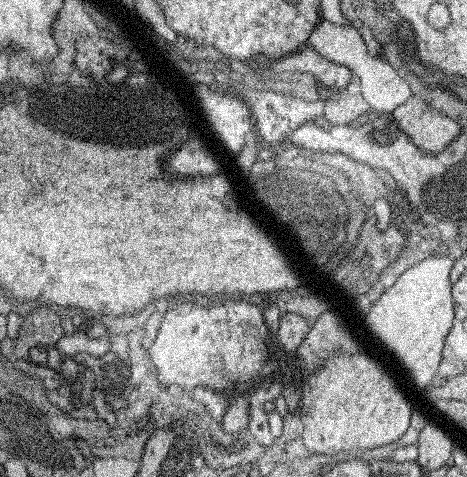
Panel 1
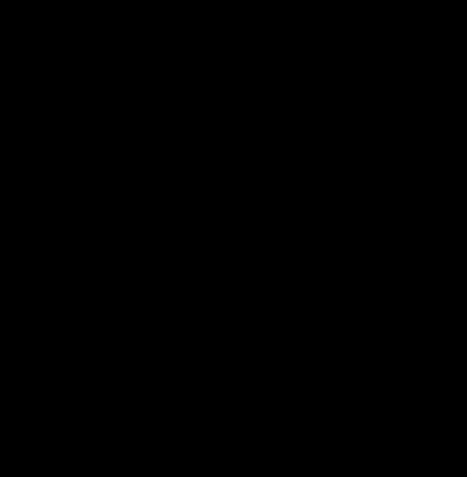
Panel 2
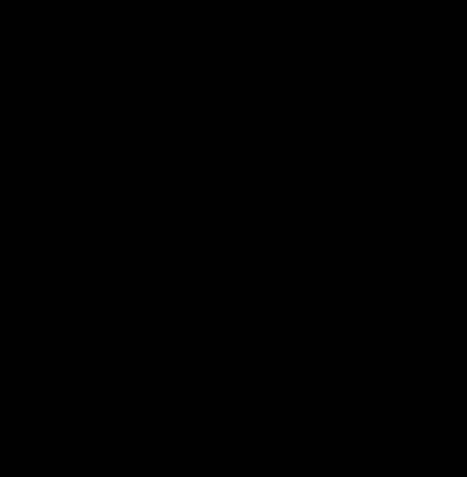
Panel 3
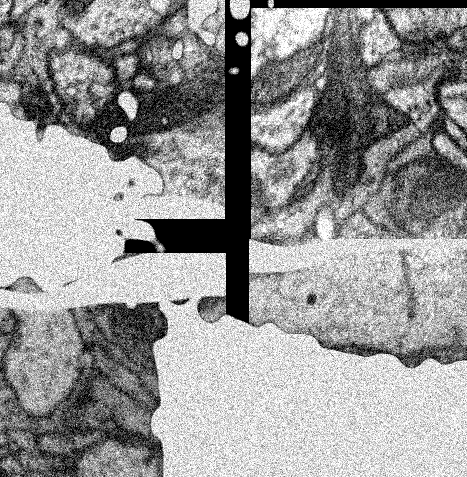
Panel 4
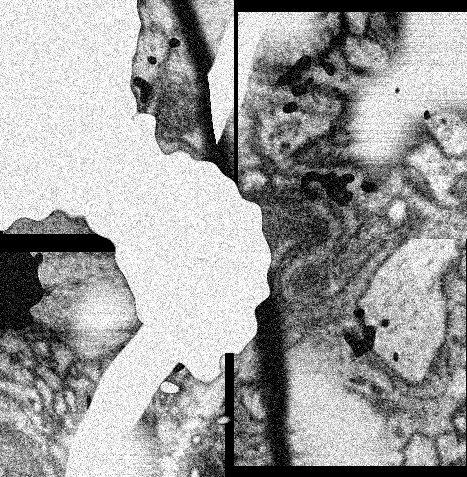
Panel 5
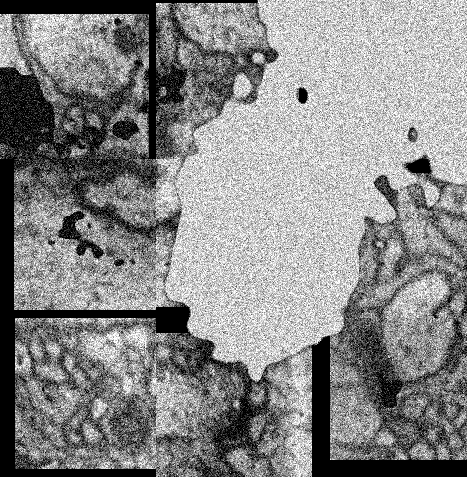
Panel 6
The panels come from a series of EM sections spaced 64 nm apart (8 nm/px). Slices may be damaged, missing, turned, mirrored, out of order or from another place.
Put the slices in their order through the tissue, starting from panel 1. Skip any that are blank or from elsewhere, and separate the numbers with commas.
1, 5, 4, 6

